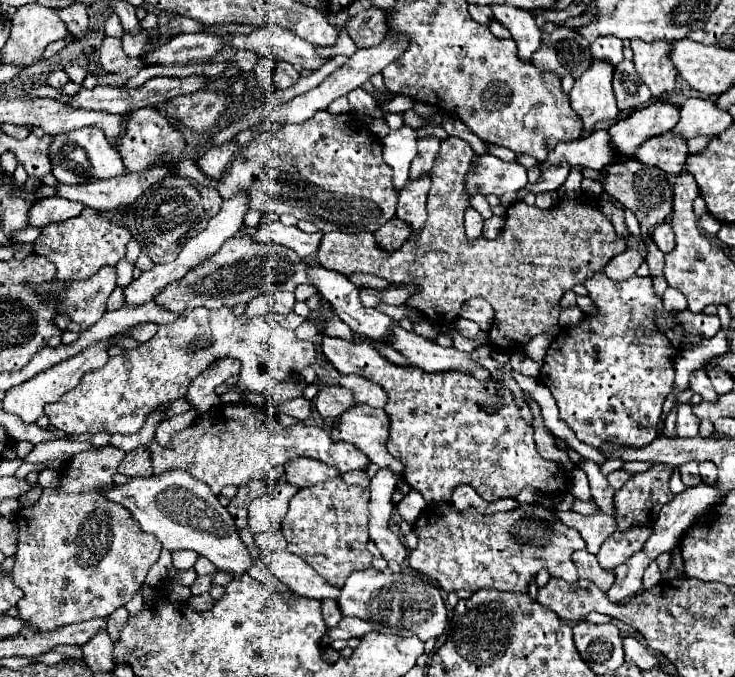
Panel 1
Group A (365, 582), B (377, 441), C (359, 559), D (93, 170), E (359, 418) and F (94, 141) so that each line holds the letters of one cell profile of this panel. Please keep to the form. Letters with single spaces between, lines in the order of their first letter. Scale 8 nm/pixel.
A
B E
C
D F

